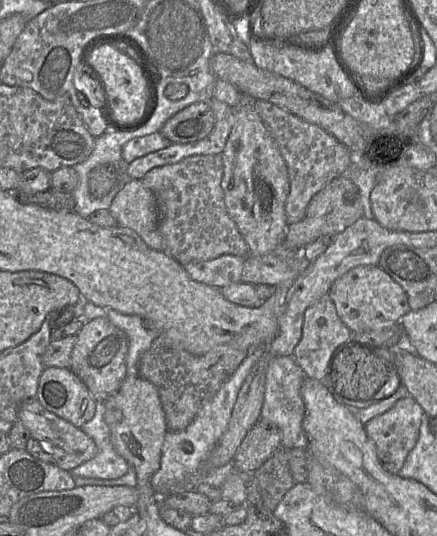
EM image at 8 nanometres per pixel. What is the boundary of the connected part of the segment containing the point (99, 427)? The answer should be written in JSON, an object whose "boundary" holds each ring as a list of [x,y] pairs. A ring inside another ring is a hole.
{"boundary":[[[96,402],[93,418],[81,429],[97,446],[96,456],[70,471],[76,486],[128,486],[137,489],[137,476],[130,464],[114,449],[105,423],[104,402]]]}

